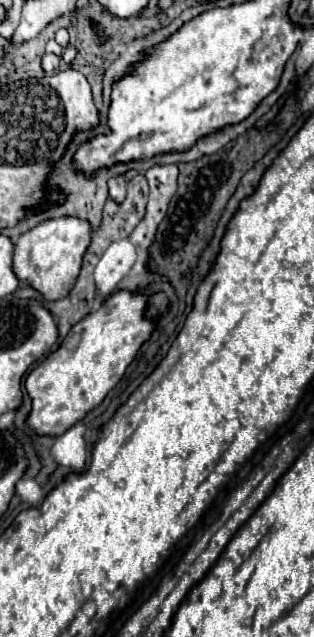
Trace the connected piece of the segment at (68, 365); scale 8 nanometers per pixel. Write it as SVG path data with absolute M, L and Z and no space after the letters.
M115 292L97 312L77 322L61 346L27 374L25 390L31 398L31 412L25 424L35 430L35 434L59 436L103 402L155 328L145 318L145 304L147 298L143 296Z

